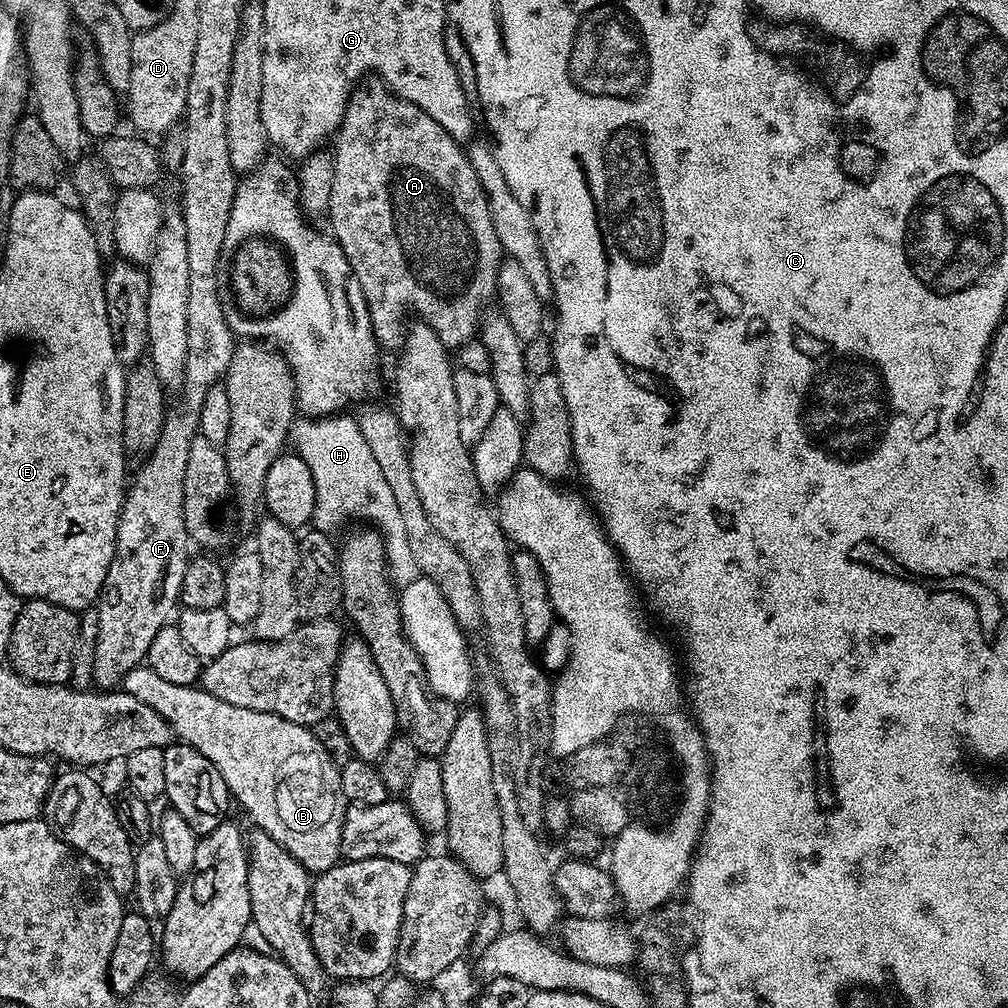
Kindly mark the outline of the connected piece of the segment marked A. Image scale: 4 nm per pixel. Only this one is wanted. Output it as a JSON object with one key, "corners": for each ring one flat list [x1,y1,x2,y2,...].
{"corners":[[368,78,357,83,348,97,348,105,339,128,334,133,336,152,332,156,334,166,334,186,330,186,327,219,332,220,331,235,346,254,352,267,352,273,358,278,358,286,362,286,362,294,368,303,368,313,372,319,372,329,383,333,383,328,396,328,404,316,404,308,417,312,419,319,432,327,442,338,445,348,459,350,463,344,477,335,485,315,483,310,488,303,493,303,498,282,498,270,502,259,500,239,494,230,494,222,490,218,490,210,486,202,486,194,478,182,478,176,470,166,465,149,445,130,426,114,414,102,406,102,388,89,387,84,379,78]]}

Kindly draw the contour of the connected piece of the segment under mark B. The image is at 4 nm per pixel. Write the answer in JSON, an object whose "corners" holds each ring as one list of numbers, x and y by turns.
{"corners":[[149,666,130,670,130,674,124,676,122,688,123,691,134,694,138,702,146,702,150,710,160,714,183,743,210,758,218,774,222,774,231,799,235,803,237,800,244,807,245,814,256,823,255,827,259,831,283,846,309,874,326,872,341,859,340,830,345,809,340,808,340,768,330,753,323,748,322,742,311,727,295,724,269,712,255,712,242,706,230,706,230,702,214,698,214,694,199,686,166,682]]}

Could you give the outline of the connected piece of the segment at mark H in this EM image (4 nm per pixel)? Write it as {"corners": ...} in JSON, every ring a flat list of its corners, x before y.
{"corners":[[348,414,304,418,301,421,300,429,298,424,294,432,295,451,302,458,302,462,310,466,310,474,314,478,316,505,312,520,315,527,321,532,331,533,332,528,338,527,343,520,352,519,375,526,384,540,388,575,393,585,403,586,414,582,420,571,414,562,410,541,406,538,402,513,398,510,394,490,390,490,374,454,370,454,370,446,366,446,366,438,362,438,359,423,353,417,351,420]]}

